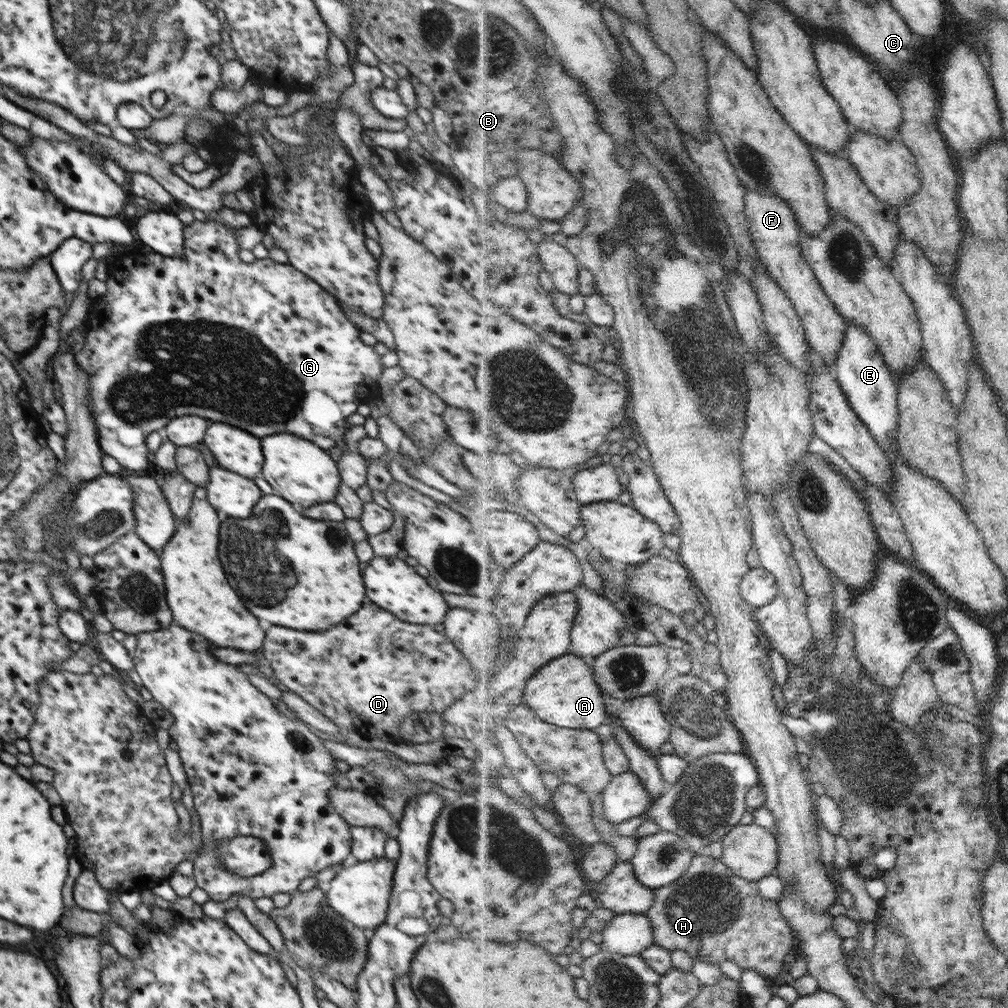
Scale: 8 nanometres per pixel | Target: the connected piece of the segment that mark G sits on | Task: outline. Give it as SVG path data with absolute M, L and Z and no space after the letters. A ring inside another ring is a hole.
M195 220L190 225L186 225L184 230L184 244L182 249L182 256L178 257L170 257L170 256L161 256L156 252L144 250L140 251L137 256L127 256L126 254L120 254L116 256L113 261L107 266L109 277L105 281L107 286L107 291L104 295L100 295L96 299L92 300L92 305L90 307L91 313L88 315L90 318L84 323L86 328L86 344L83 347L75 352L75 362L76 364L86 372L88 375L88 396L89 396L89 405L91 410L92 418L94 419L96 430L98 433L98 442L100 448L103 449L105 454L109 454L112 456L118 464L122 468L127 468L130 471L152 471L152 463L148 461L148 447L146 447L146 437L151 432L162 432L165 426L172 420L174 417L178 416L186 416L186 414L190 414L190 416L200 416L200 418L210 418L210 420L214 420L214 422L224 422L224 424L230 424L230 426L236 426L236 428L242 428L242 430L248 430L250 434L254 434L254 436L258 436L258 438L264 438L264 436L272 436L272 434L278 434L278 432L290 432L290 434L296 434L296 436L300 436L300 438L304 438L304 440L309 440L314 444L317 444L320 448L323 448L325 451L329 451L334 446L324 446L324 444L334 444L334 442L343 442L344 432L347 430L347 420L348 416L352 416L356 410L358 410L358 406L360 404L364 404L367 402L368 396L370 396L370 392L372 392L372 388L374 388L374 384L379 379L382 374L384 367L382 366L381 356L374 351L374 346L366 345L362 340L360 340L360 331L354 326L355 324L345 315L345 312L340 308L340 304L337 302L337 299L333 297L325 288L322 288L322 285L319 285L317 282L314 282L310 277L305 276L302 272L299 272L296 268L293 268L289 263L288 264L278 264L278 262L274 262L270 258L264 258L264 260L257 260L252 262L252 264L246 264L246 262L242 262L239 257L239 244L237 240L237 235L230 228L226 228L222 223L209 220L208 222L200 222ZM142 282L144 282L144 286L148 284L150 288L148 290L152 290L152 292L142 292ZM300 422L302 424L306 424L306 428L316 428L316 442L314 442L314 430L298 430L300 428Z

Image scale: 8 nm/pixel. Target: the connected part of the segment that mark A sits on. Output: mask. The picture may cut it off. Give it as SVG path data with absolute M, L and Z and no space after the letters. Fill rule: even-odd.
M576 652L549 662L534 676L526 688L525 702L545 722L566 728L598 731L609 720L606 694L583 656Z

